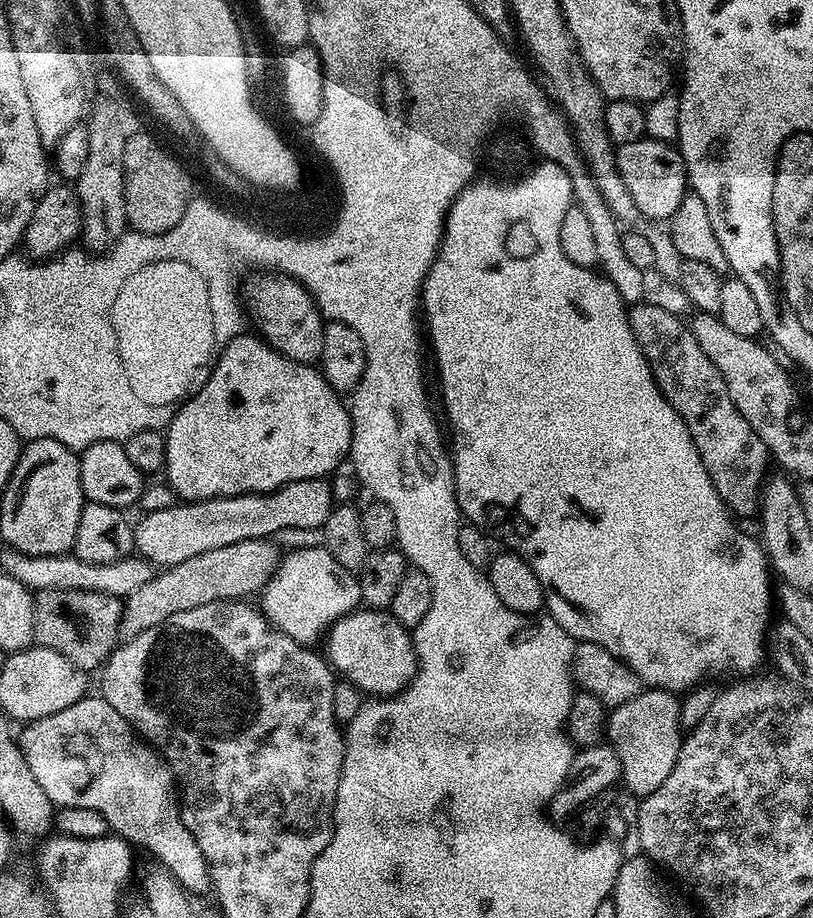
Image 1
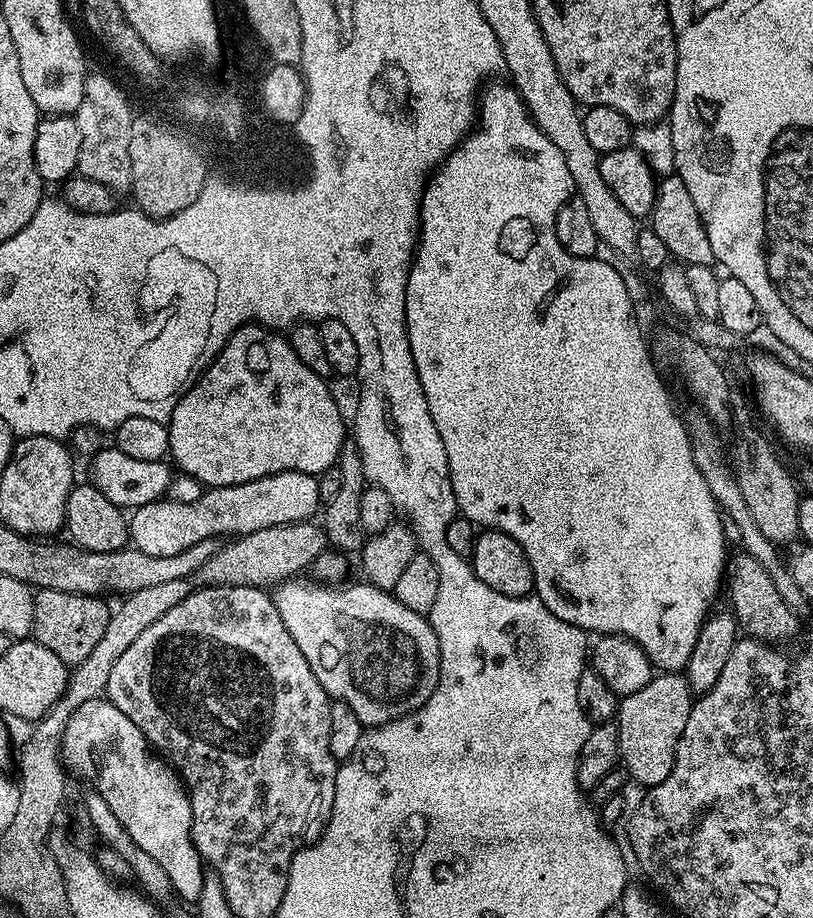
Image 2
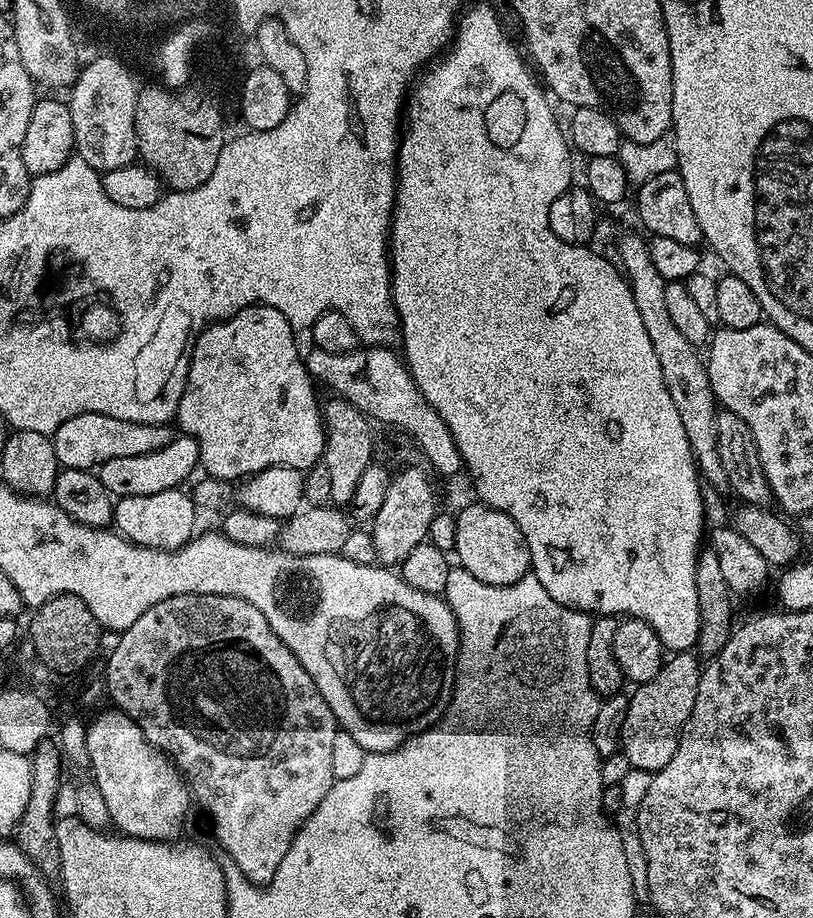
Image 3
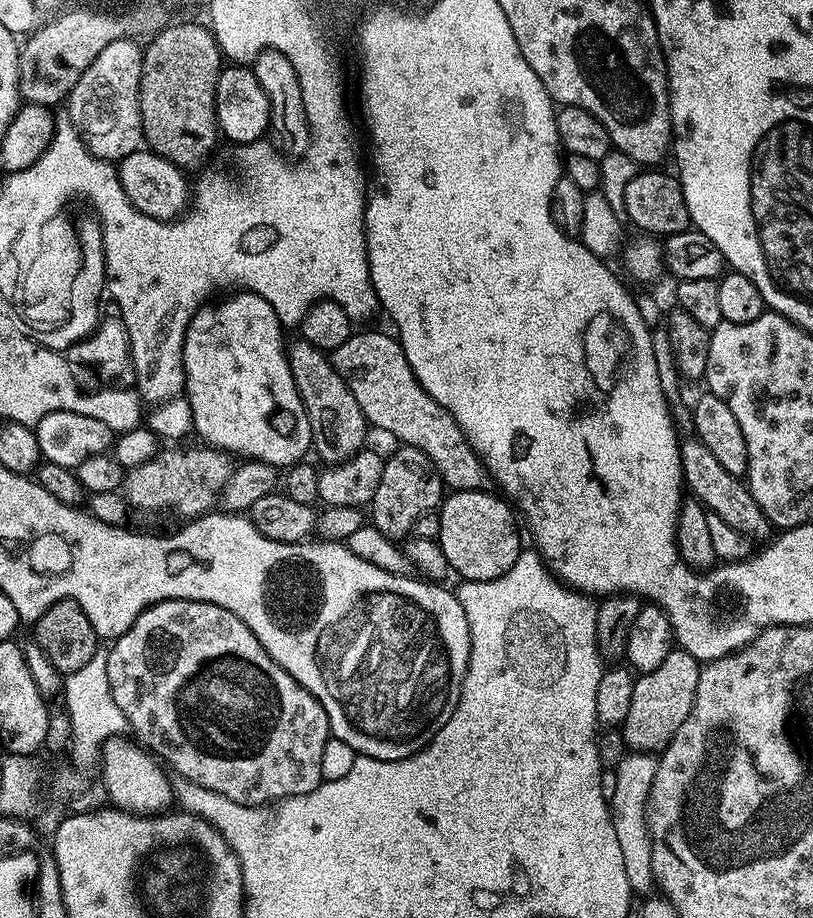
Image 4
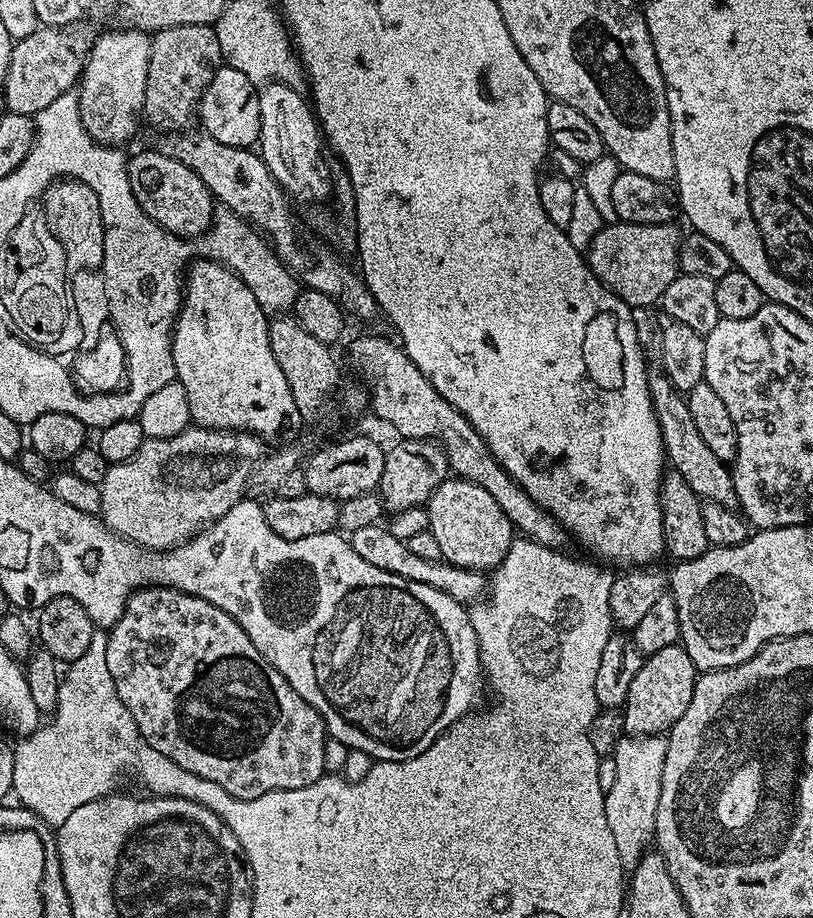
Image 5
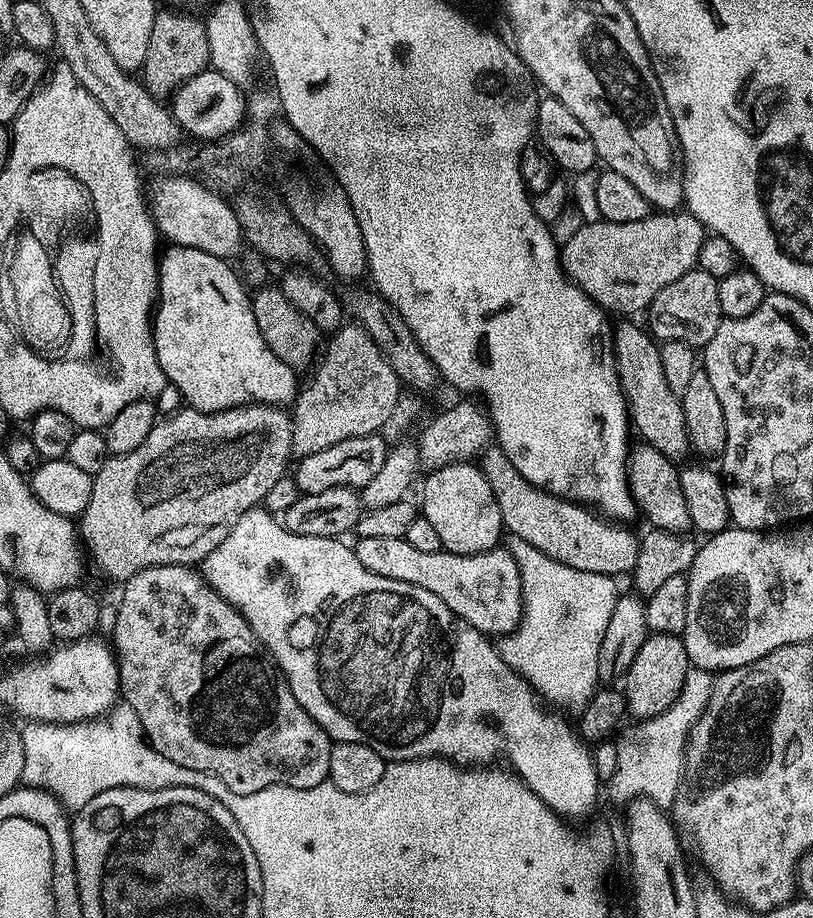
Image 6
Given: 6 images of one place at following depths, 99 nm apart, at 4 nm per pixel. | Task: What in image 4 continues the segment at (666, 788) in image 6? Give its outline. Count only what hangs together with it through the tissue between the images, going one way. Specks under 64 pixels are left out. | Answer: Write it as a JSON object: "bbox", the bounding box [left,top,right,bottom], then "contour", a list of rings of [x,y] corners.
{"bbox":[610,754,657,898],"contour":[[[628,754],[614,768],[617,781],[614,798],[610,802],[614,835],[618,837],[622,862],[626,865],[626,882],[630,882],[630,890],[640,898],[651,897],[656,888],[652,865],[652,843],[648,833],[648,795],[650,786],[654,786],[657,763],[657,757],[652,754]]]}

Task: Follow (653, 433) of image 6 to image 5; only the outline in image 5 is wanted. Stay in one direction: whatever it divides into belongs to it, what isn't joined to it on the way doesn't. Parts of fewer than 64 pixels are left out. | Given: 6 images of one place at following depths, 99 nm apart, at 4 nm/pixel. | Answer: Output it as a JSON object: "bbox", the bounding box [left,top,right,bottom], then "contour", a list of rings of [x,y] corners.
{"bbox":[648,370,737,509],"contour":[[[663,370],[649,371],[648,390],[652,399],[652,409],[660,427],[664,454],[671,471],[682,474],[682,478],[686,478],[686,486],[690,486],[690,490],[694,490],[694,494],[699,496],[701,501],[735,509],[737,507],[736,491],[729,465],[719,460],[706,447],[702,434],[698,434],[685,393],[679,392],[673,386]]]}

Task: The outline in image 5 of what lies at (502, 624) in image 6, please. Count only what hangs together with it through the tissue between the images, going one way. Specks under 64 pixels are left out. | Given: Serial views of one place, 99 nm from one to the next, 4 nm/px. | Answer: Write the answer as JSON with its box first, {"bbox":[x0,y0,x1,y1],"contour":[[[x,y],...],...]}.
{"bbox":[350,523,485,605],"contour":[[[383,523],[371,524],[362,530],[354,530],[350,534],[350,543],[354,554],[370,562],[370,566],[378,566],[378,570],[398,574],[410,582],[422,582],[426,586],[434,586],[434,590],[442,590],[450,594],[450,598],[454,598],[459,604],[471,605],[485,595],[485,573],[475,572],[469,568],[459,568],[443,559],[426,562],[426,558],[418,558],[411,552],[408,541],[394,538],[394,534],[390,534],[390,530]]]}

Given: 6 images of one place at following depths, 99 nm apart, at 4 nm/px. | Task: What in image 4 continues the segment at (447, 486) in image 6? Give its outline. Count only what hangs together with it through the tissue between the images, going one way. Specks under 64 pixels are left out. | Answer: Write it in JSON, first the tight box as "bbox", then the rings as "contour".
{"bbox":[438,490,522,580],"contour":[[[488,490],[478,492],[449,491],[443,497],[438,509],[440,514],[438,539],[442,546],[442,554],[446,554],[449,569],[455,575],[457,572],[464,580],[497,580],[502,578],[514,566],[514,562],[518,562],[520,557],[522,545],[520,545],[520,532],[516,529],[517,513],[507,499],[501,498],[499,495],[496,496],[491,496]]]}

